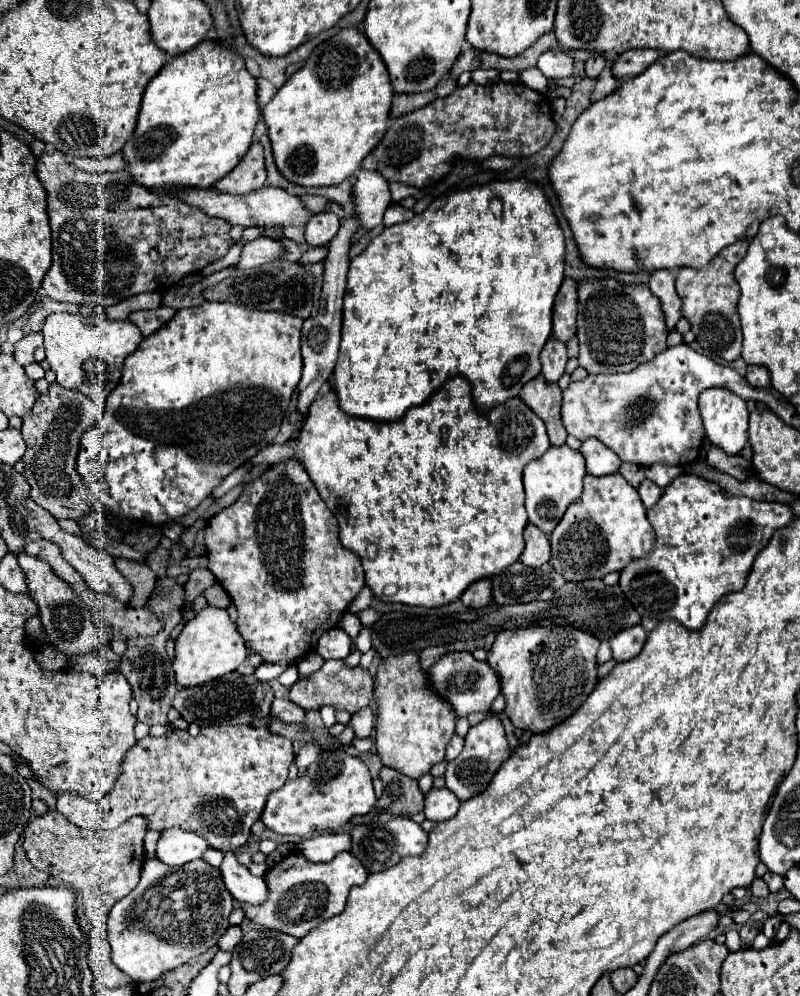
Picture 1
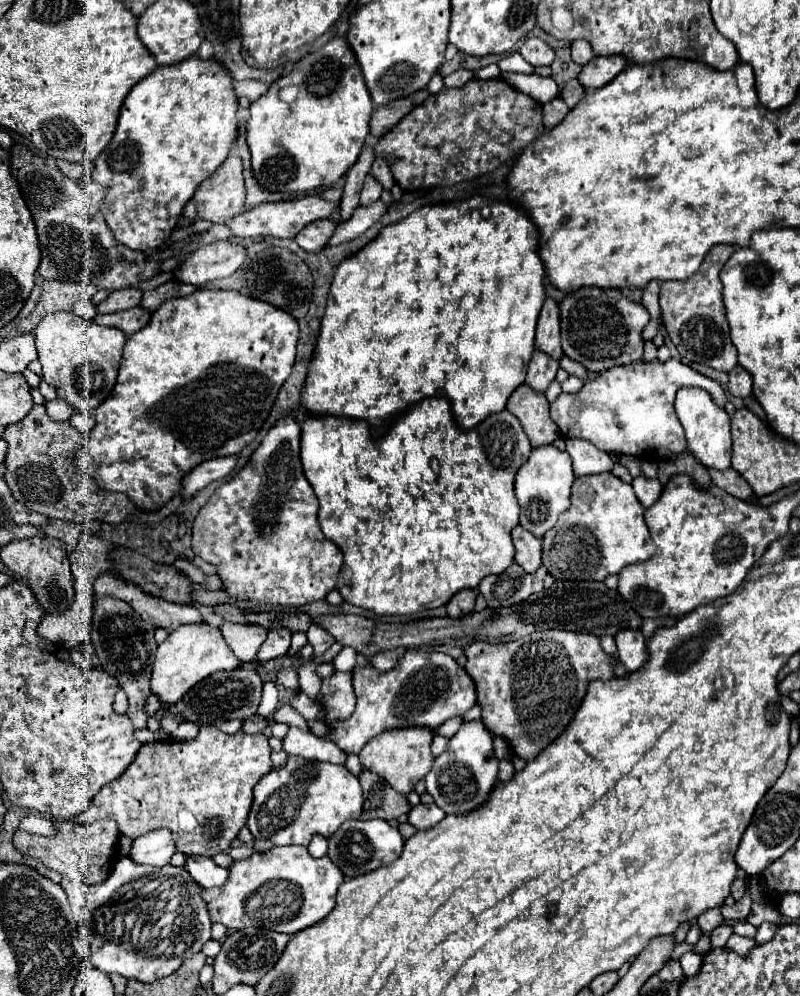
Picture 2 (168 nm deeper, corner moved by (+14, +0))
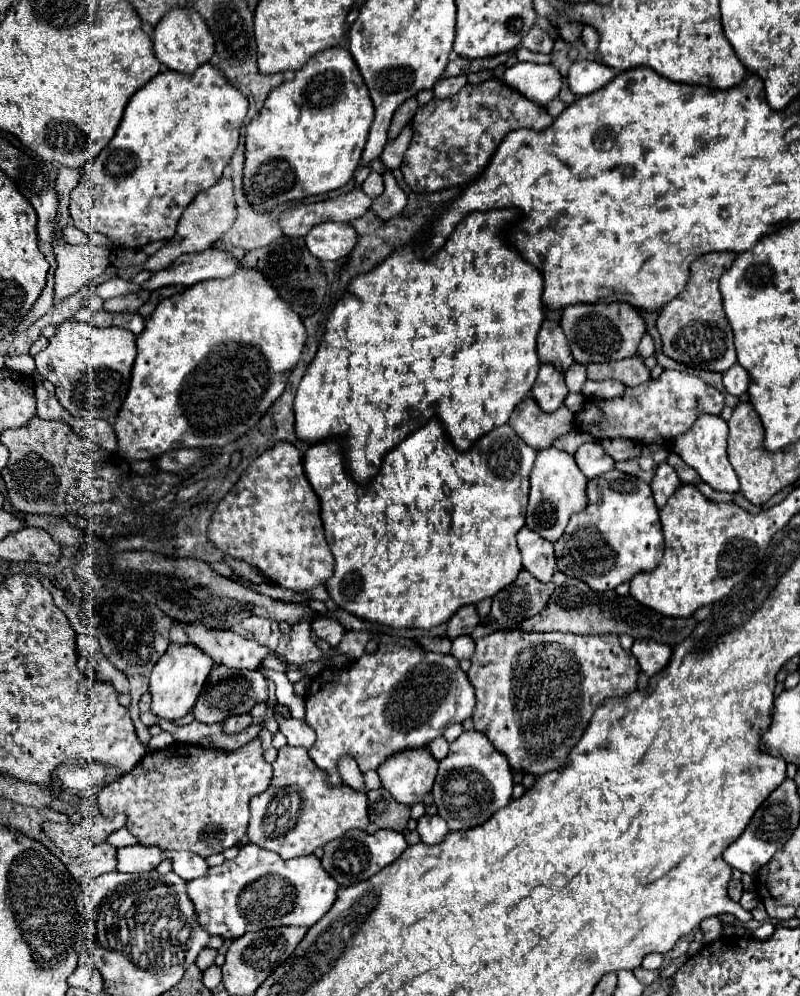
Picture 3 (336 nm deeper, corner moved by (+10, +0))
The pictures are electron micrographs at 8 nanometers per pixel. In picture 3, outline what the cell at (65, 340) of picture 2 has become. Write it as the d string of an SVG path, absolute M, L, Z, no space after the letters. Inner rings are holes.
M64 321L36 359L36 371L52 381L60 405L80 419L112 421L122 407L130 385L130 369L136 357L134 335L120 327L94 327L80 321Z

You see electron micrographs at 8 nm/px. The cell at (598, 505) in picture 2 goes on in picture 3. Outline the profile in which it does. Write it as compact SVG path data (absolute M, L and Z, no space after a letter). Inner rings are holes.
M612 469L600 477L590 479L586 495L588 495L586 509L570 517L564 535L554 543L558 571L562 571L566 577L574 577L588 583L592 589L606 591L616 589L620 583L630 581L636 573L648 571L660 563L664 553L664 537L658 519L658 507L654 505L648 483L644 483L638 477L626 475L618 469Z

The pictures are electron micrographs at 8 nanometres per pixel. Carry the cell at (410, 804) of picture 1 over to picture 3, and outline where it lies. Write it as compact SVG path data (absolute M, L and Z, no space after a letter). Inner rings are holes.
M386 789L368 791L368 815L370 825L368 833L374 833L376 829L394 829L404 831L408 819L410 819L410 807L394 801Z

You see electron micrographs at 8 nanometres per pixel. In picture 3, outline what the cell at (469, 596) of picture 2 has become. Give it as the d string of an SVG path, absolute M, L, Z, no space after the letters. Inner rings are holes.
M466 605L454 613L448 621L448 637L458 637L458 635L470 635L476 625L480 625L482 619L476 613L474 605Z

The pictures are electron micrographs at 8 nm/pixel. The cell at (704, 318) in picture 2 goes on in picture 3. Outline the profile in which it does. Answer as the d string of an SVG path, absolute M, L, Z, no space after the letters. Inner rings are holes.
M724 251L724 253L708 253L696 259L690 267L690 281L686 283L686 287L660 309L656 327L662 335L664 353L674 361L684 363L688 367L720 373L728 371L736 363L732 327L726 319L718 291L718 279L732 265L734 257L736 253Z

